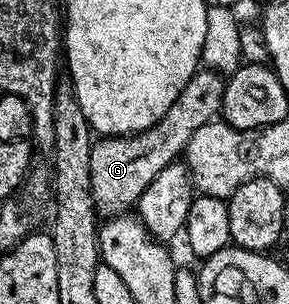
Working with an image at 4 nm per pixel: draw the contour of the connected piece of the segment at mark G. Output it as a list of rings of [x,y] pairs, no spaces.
[[[201,68],[182,87],[178,99],[162,115],[162,119],[145,133],[134,133],[126,137],[101,136],[90,149],[90,187],[93,203],[104,215],[120,215],[131,210],[136,201],[150,187],[154,175],[162,171],[162,167],[171,165],[183,154],[186,143],[190,143],[190,135],[198,131],[198,127],[206,127],[206,123],[217,120],[221,116],[220,108],[224,98],[225,78],[208,68]]]

